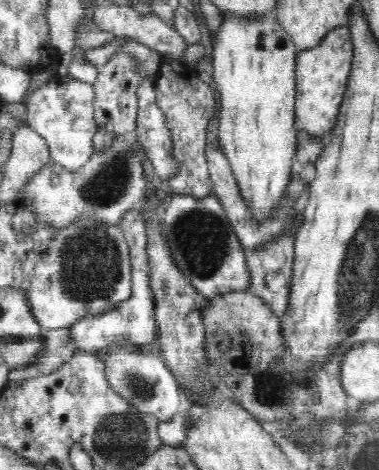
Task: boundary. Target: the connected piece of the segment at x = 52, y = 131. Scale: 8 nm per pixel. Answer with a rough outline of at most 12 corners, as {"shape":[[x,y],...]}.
{"shape":[[94,89],[26,93],[27,125],[77,171],[94,153]]}

